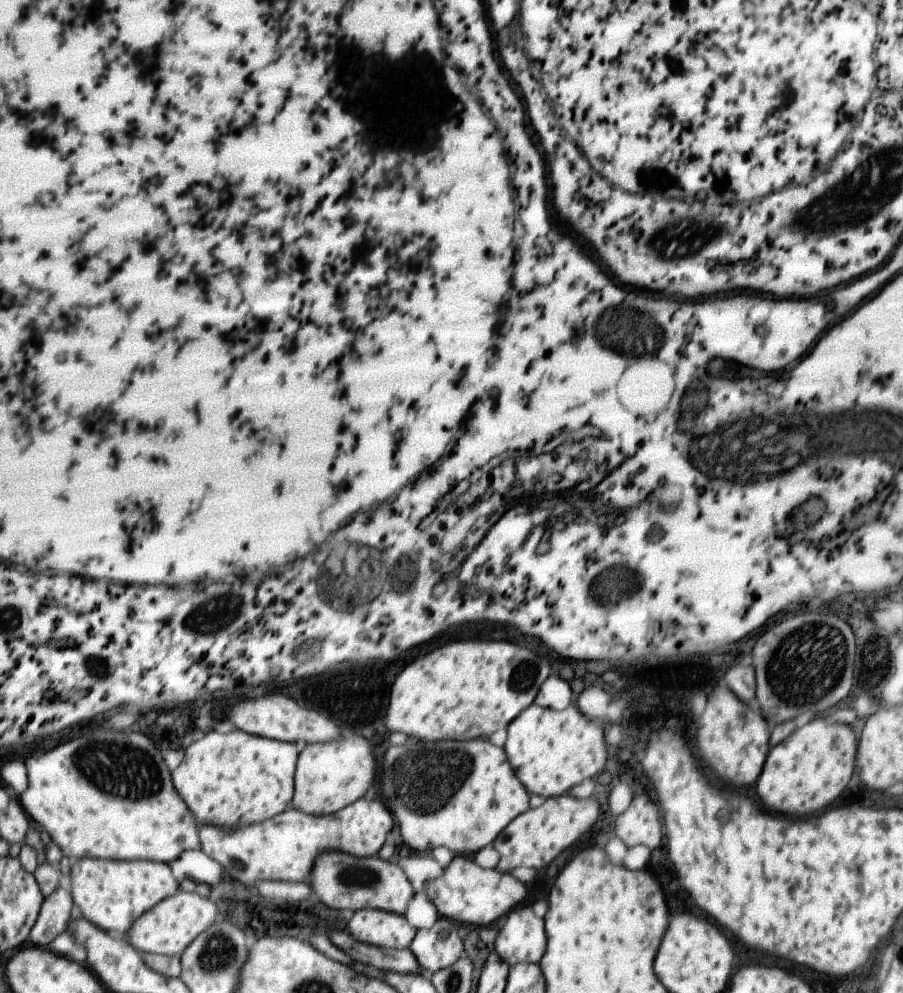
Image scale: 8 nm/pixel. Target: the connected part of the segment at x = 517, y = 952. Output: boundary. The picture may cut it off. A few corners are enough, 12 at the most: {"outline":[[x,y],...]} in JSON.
{"outline":[[531,908],[508,913],[493,951],[510,967],[538,963],[543,920]]}

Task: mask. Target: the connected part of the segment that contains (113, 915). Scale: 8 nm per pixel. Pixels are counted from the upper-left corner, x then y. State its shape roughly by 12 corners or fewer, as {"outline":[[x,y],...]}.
{"outline":[[73,862],[89,922],[127,934],[179,889],[161,862]]}

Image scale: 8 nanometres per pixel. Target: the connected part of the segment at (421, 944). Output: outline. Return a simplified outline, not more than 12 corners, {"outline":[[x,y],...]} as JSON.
{"outline":[[438,917],[408,949],[426,975],[451,966],[463,942]]}

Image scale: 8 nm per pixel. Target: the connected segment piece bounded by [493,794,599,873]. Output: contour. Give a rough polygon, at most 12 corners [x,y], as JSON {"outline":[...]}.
{"outline":[[567,794],[529,808],[493,842],[496,869],[543,868],[599,816]]}

